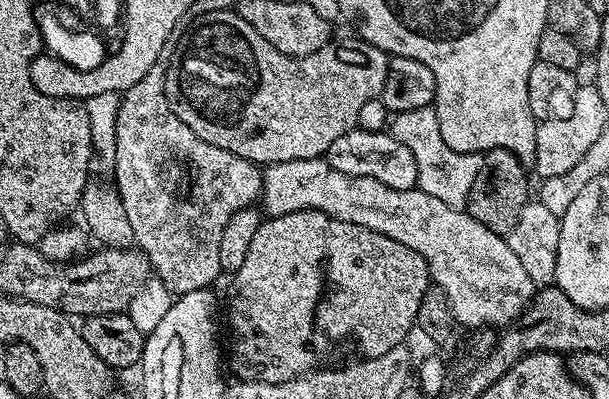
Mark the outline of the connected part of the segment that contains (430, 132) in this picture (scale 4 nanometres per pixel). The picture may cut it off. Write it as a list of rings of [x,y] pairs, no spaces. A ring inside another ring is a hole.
[[[433,107],[396,112],[391,119],[391,134],[400,143],[407,145],[407,149],[411,149],[411,157],[415,157],[417,166],[419,190],[431,197],[439,197],[439,201],[447,205],[460,208],[463,203],[463,184],[467,177],[479,173],[482,156],[451,150],[447,141],[443,141],[443,133],[439,133],[439,117]],[[461,182],[463,182],[462,187]]]

